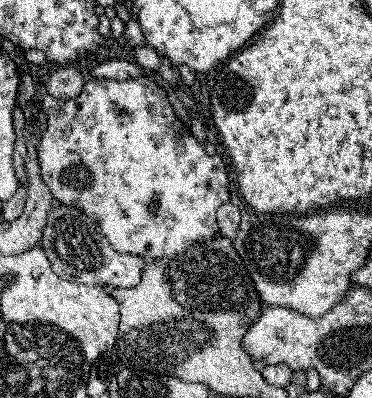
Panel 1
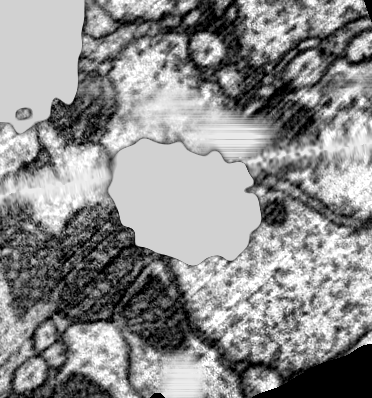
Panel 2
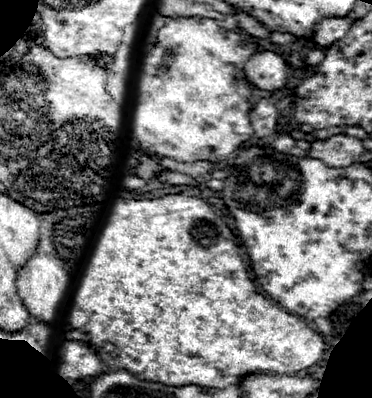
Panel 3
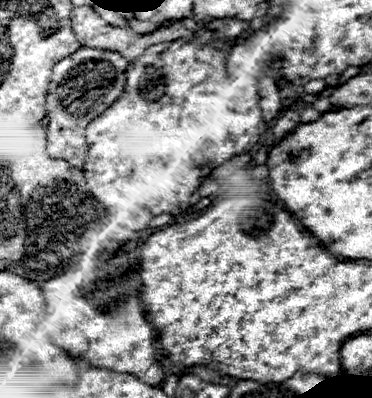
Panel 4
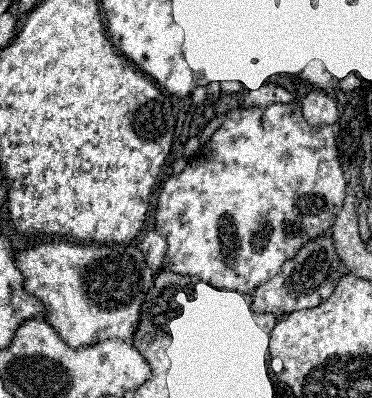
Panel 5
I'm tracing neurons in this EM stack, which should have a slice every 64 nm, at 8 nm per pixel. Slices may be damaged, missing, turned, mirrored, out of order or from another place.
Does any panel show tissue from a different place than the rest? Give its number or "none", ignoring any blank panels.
none

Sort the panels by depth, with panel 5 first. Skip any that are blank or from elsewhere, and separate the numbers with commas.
5, 1, 4, 3, 2

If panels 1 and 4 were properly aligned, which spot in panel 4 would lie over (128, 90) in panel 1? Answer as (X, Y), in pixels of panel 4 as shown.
(253, 113)

